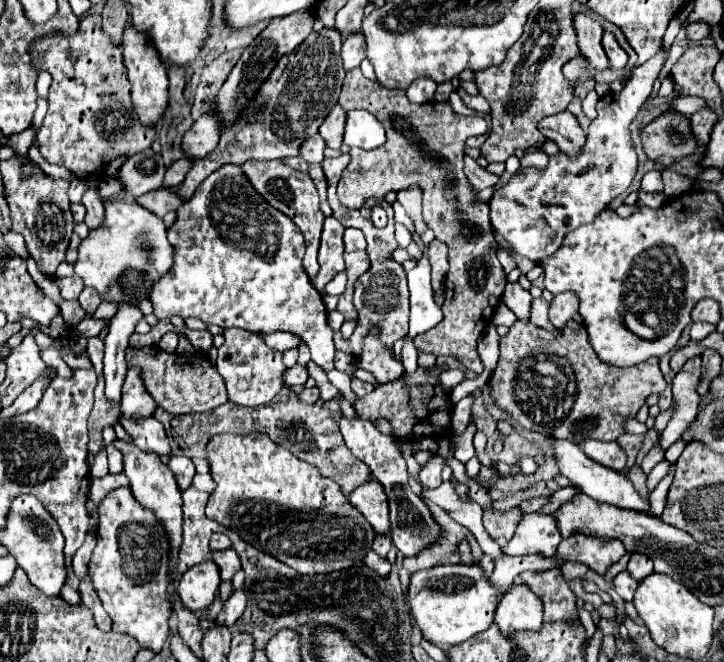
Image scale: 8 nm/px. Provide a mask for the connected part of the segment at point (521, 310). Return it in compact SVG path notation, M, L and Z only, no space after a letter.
M516 282L516 284L506 284L504 302L506 302L506 306L508 306L520 320L530 320L532 296L530 296L530 292L524 290L518 282Z

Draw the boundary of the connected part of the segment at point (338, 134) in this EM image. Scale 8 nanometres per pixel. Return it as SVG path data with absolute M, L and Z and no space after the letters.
M336 106L336 108L326 116L326 120L322 122L318 134L326 140L327 147L338 150L340 146L342 146L344 118L346 118L346 112L344 112L340 106Z

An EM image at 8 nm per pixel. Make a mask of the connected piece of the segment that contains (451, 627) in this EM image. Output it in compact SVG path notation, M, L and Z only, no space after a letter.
M442 564L414 572L410 576L406 600L410 606L412 622L420 628L424 640L436 646L454 646L492 624L498 590L488 584L488 578L482 576L482 570L476 564Z

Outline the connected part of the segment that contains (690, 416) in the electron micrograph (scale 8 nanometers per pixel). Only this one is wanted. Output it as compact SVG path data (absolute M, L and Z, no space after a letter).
M700 356L690 358L682 370L676 374L672 382L672 392L676 400L676 412L668 426L662 432L660 448L666 452L670 444L674 444L682 434L688 430L688 426L696 420L696 406L700 402L698 394L698 382L700 382Z

